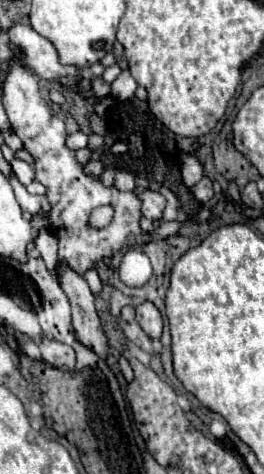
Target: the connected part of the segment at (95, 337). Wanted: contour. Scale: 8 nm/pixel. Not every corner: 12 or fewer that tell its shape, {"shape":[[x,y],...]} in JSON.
{"shape":[[64,261],[52,277],[72,305],[78,341],[106,359],[108,343],[86,279]]}

